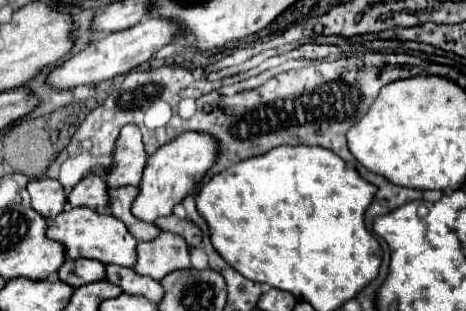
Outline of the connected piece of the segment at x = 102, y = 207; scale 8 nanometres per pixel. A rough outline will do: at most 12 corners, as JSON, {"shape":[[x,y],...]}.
{"shape":[[90,173],[68,195],[70,207],[108,213],[108,187]]}

